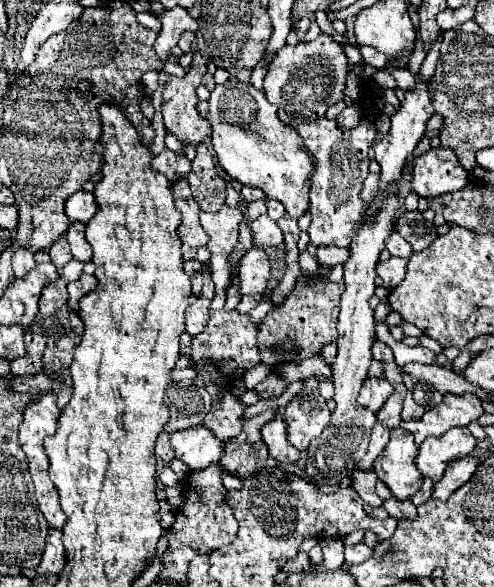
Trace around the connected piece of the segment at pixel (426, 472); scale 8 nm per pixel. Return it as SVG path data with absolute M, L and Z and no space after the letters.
M452 427L440 437L426 437L420 445L416 457L416 467L424 477L430 477L434 483L442 479L444 469L450 461L466 457L476 447L476 439L468 427Z

